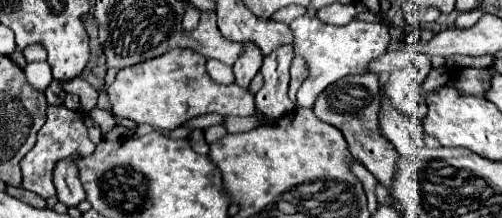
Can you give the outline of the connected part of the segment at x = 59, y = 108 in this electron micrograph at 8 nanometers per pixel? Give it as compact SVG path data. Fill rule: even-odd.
M48 105L46 115L48 117L46 117L46 123L42 125L42 129L38 131L36 145L20 161L20 167L22 167L22 177L24 177L22 187L38 193L44 199L50 199L50 197L56 197L56 187L52 183L56 163L74 155L74 153L80 153L82 157L86 157L92 153L92 149L96 145L90 141L88 127L84 123L84 115L78 109L68 109L66 105Z

